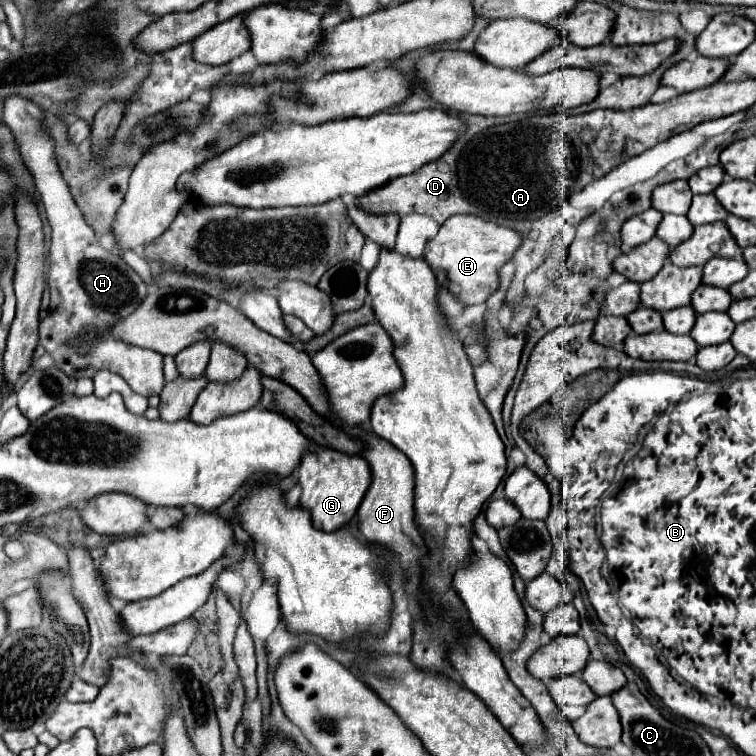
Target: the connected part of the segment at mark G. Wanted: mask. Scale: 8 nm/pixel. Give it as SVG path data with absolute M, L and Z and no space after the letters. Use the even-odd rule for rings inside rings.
M315 447L301 457L299 485L301 501L299 505L311 511L313 525L321 531L337 531L351 521L357 513L359 503L371 483L371 469L361 455L349 455L329 447Z

